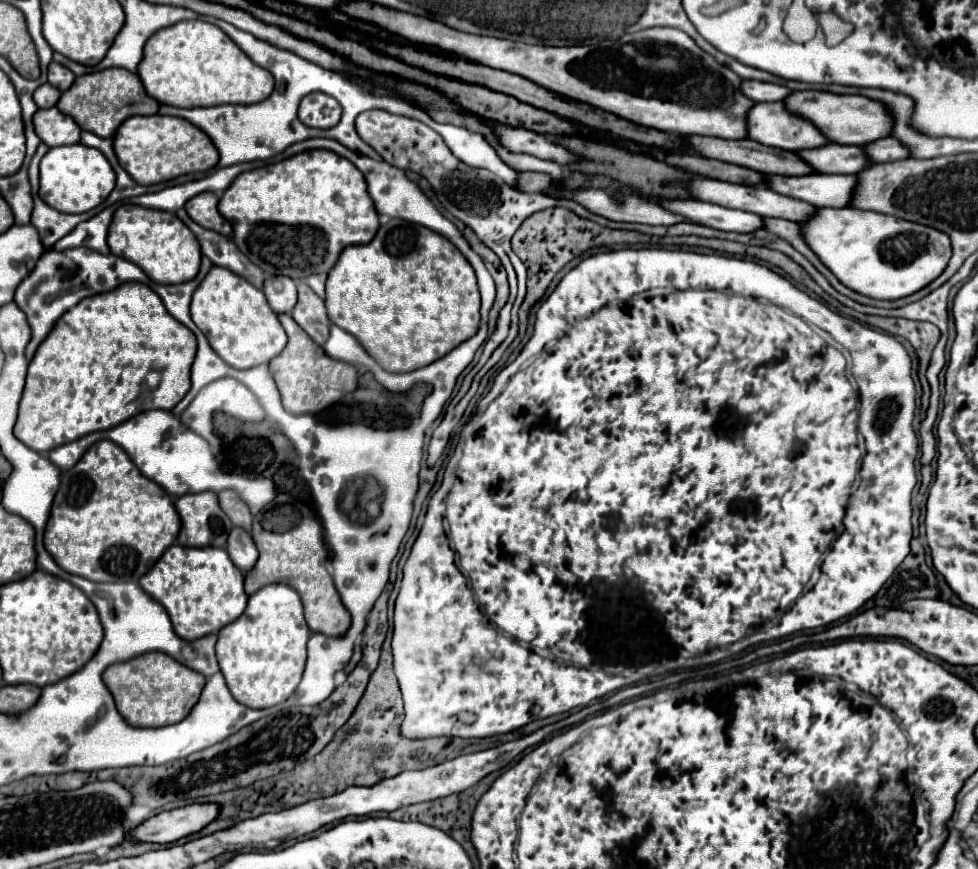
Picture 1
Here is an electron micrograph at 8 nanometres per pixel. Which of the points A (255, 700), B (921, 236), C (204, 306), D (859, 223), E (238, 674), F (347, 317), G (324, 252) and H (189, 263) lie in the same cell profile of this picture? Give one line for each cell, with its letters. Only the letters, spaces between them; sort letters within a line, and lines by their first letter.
A E
B D
C
F
G
H

